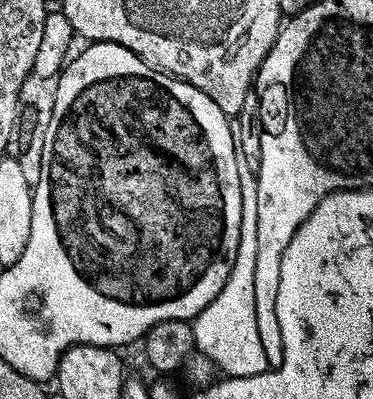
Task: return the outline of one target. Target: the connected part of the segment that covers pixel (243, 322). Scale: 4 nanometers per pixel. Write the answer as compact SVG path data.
M240 168L242 184L242 224L238 252L234 264L230 268L230 276L226 284L222 284L222 292L202 308L202 312L191 319L192 335L196 341L195 349L205 354L215 364L221 375L229 378L245 378L258 376L269 369L266 352L262 348L262 336L258 336L258 316L254 300L254 268L258 260L258 184L257 172L249 172Z

